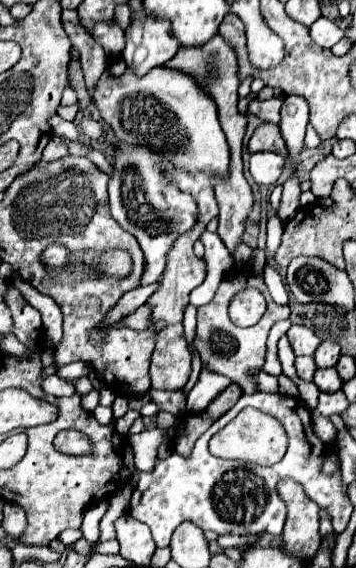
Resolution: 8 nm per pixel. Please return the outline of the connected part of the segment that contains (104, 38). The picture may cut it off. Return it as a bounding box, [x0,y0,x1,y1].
[89,20,125,60]

